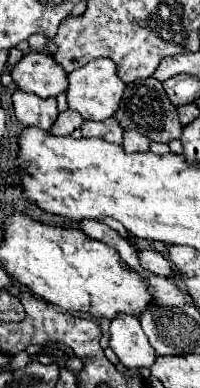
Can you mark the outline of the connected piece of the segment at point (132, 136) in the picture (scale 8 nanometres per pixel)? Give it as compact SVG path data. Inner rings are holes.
M125 132L123 134L123 150L125 152L147 152L149 150L149 140L137 132Z

